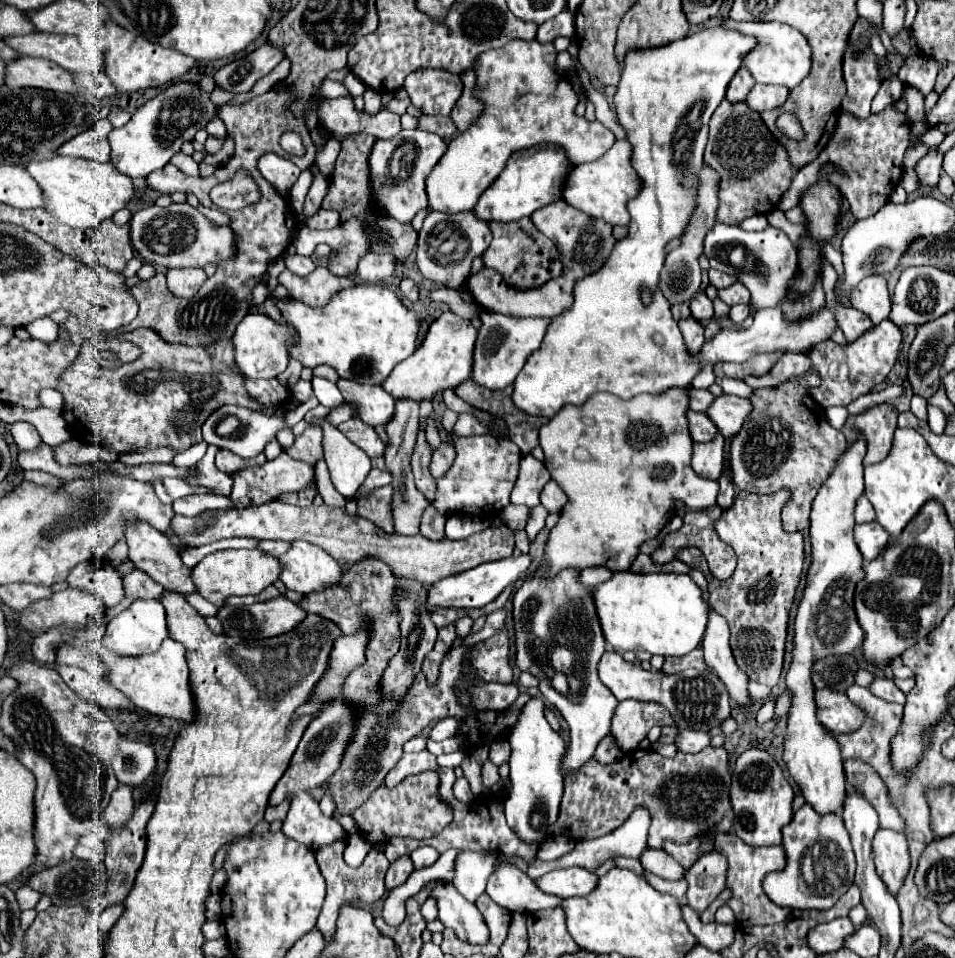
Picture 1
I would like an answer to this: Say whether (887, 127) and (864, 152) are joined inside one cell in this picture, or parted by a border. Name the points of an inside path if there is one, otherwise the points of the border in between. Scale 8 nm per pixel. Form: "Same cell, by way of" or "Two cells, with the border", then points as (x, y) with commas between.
Same cell, by way of (890, 137)

